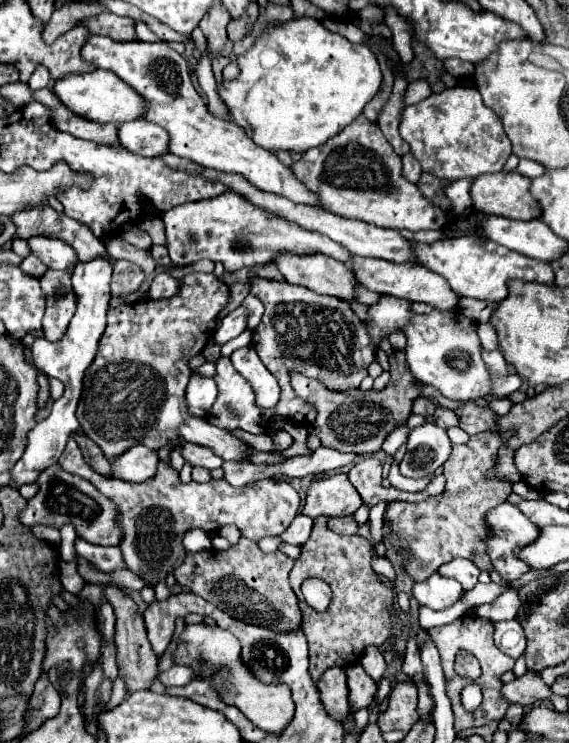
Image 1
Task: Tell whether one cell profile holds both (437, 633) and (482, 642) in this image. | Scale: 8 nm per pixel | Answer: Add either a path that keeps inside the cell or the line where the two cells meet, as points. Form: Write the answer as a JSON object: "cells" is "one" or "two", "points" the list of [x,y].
{"cells":"one","points":[[458,640]]}

